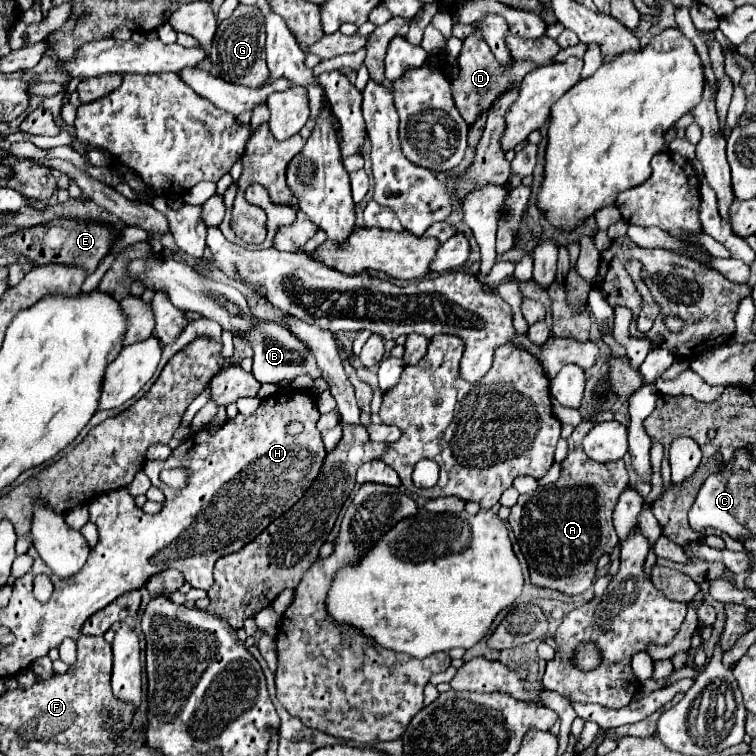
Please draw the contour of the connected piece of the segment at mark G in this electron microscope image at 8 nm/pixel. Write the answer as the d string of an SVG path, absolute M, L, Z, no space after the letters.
M240 4L230 18L218 24L218 30L210 48L210 60L218 76L228 82L236 82L244 86L262 86L264 80L268 78L264 40L266 40L266 30L264 30L264 16L260 8Z

